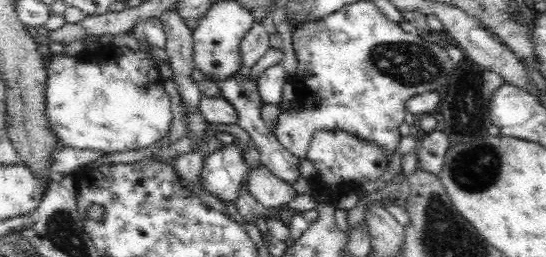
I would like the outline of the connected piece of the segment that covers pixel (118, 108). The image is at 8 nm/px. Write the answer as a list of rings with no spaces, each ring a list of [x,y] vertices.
[[[111,47],[109,51],[85,55],[67,55],[63,52],[49,51],[47,58],[47,79],[45,83],[45,117],[47,128],[62,141],[65,149],[93,150],[105,154],[117,151],[143,149],[159,141],[169,133],[173,121],[171,98],[163,86],[165,79],[155,69],[155,60],[151,54],[131,51],[127,47]]]

